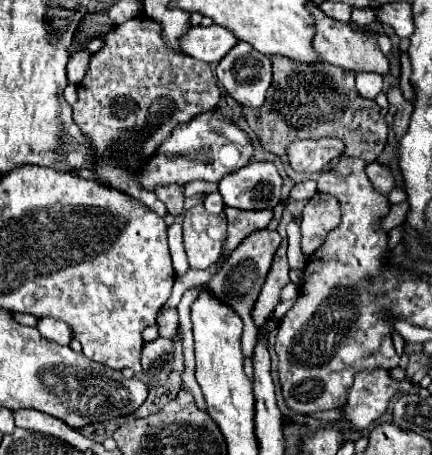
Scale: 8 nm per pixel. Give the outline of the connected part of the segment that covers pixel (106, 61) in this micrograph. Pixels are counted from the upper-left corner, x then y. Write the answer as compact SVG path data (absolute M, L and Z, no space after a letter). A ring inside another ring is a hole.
M138 16L132 18L116 28L112 28L106 38L104 38L104 48L90 58L88 72L78 86L78 102L72 106L74 110L74 120L82 128L82 132L90 138L92 142L92 152L94 152L94 172L108 180L112 188L130 194L132 198L140 200L146 204L150 210L154 210L158 216L166 216L166 206L160 202L152 192L146 192L138 186L136 174L142 168L142 164L156 154L158 146L162 144L164 138L170 136L172 128L178 124L188 122L192 116L200 112L212 110L222 92L220 86L210 80L210 66L204 62L194 62L190 56L178 54L178 52L168 52L168 46L162 40L160 24L154 24L148 16ZM168 70L180 70L178 76L168 78Z

